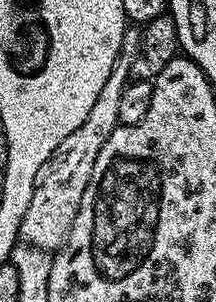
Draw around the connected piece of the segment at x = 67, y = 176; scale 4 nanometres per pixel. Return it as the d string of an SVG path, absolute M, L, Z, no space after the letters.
M128 26L124 33L120 53L116 57L115 67L112 68L103 89L99 91L99 96L95 99L87 119L75 131L71 131L62 143L59 143L59 147L52 153L47 163L37 172L31 202L20 221L18 236L24 244L37 246L51 253L60 249L69 236L75 215L78 213L78 204L81 202L87 183L90 182L91 171L94 170L99 151L119 124L120 96L130 80L134 57L138 53L140 42L140 30L136 26Z

